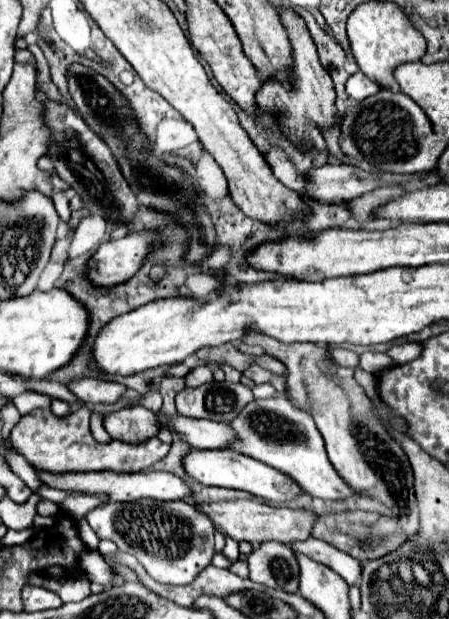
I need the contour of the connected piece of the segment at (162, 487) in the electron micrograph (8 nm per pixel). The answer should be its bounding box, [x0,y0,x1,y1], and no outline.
[37,470,191,502]

